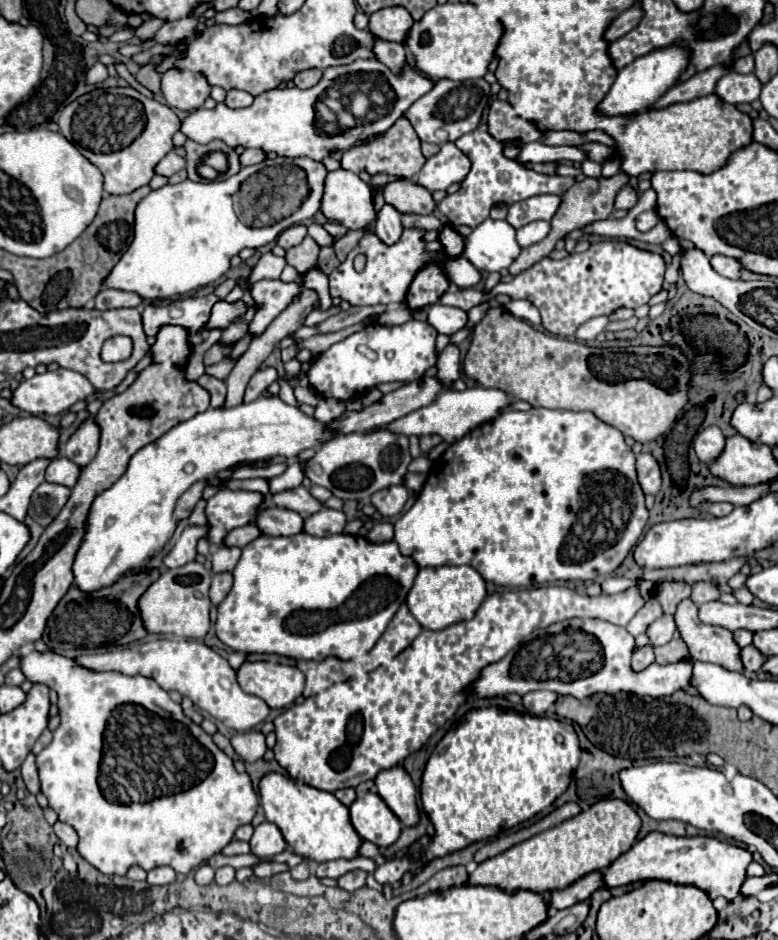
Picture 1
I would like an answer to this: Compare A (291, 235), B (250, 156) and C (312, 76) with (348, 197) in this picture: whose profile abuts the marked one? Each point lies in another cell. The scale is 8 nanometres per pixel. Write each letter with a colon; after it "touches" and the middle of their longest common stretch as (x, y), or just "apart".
A: apart
B: apart
C: apart

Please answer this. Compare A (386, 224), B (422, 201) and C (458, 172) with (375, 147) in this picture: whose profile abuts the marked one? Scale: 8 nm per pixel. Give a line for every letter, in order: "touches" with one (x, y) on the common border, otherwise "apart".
A: apart
B: touches (406, 178)
C: touches (420, 169)

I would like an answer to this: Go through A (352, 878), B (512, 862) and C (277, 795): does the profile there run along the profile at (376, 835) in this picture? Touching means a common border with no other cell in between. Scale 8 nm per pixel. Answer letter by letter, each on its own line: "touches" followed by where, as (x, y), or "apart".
A: apart
B: apart
C: touches (353, 826)

